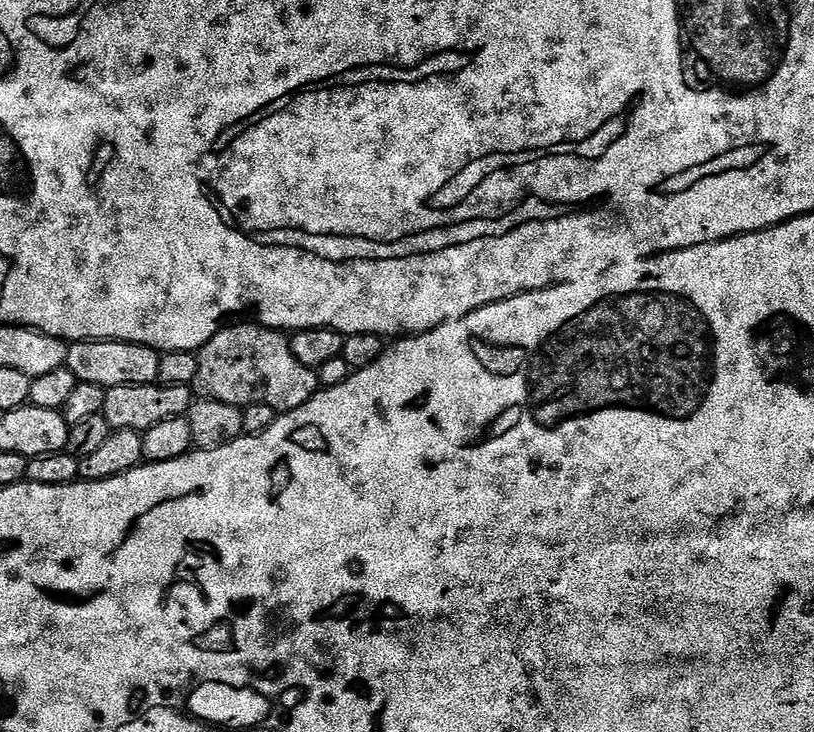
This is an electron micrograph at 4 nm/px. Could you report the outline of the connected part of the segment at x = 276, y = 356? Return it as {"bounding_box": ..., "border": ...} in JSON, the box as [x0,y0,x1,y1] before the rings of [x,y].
{"bounding_box":[190,322,320,414],"border":[[[240,322],[221,328],[210,342],[206,342],[200,349],[196,361],[198,374],[190,385],[197,397],[205,400],[226,402],[230,406],[241,410],[249,408],[251,404],[265,404],[276,411],[277,414],[293,412],[301,408],[306,401],[315,396],[320,385],[320,377],[313,369],[302,366],[298,358],[294,358],[294,350],[288,345],[289,337],[283,331],[275,328],[264,328],[255,322]]]}

